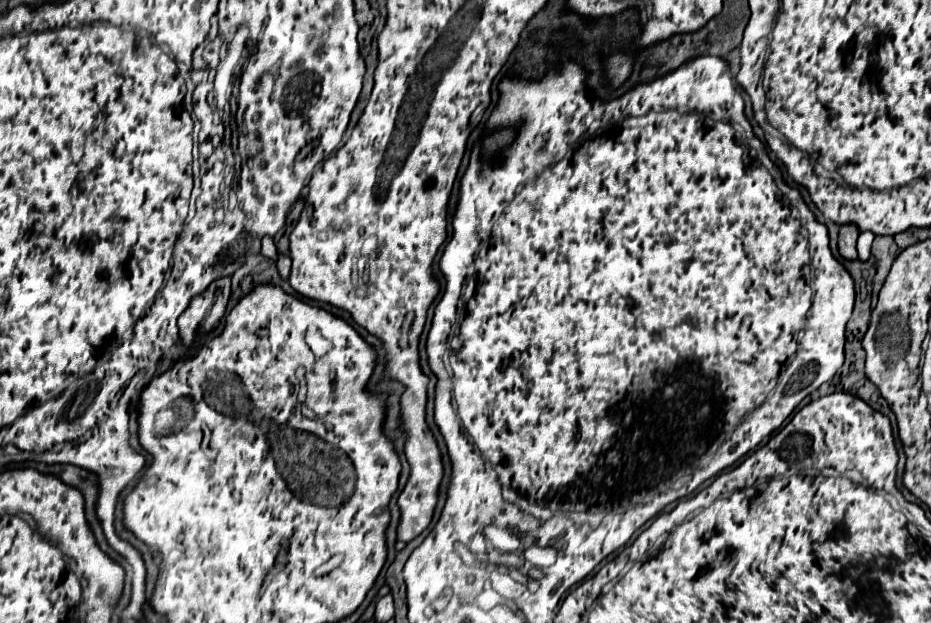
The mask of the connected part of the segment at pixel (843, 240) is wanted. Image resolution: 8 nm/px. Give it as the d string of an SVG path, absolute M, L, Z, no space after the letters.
M842 226L840 234L838 234L838 250L840 256L844 260L856 260L858 252L856 252L856 238L858 238L858 228L856 226Z

